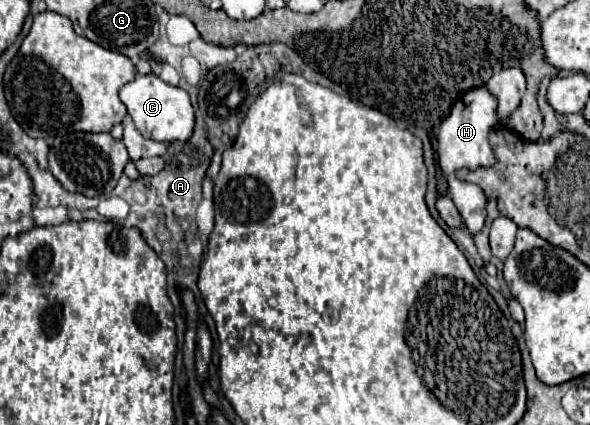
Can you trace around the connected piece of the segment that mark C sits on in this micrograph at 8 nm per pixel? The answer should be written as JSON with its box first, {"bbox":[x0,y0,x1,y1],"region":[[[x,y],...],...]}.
{"bbox":[120,75,194,141],"region":[[[136,75],[134,81],[126,83],[120,89],[120,99],[128,109],[128,115],[132,117],[136,129],[152,141],[188,141],[194,131],[194,109],[190,103],[190,97],[184,89],[164,83],[156,75]]]}

